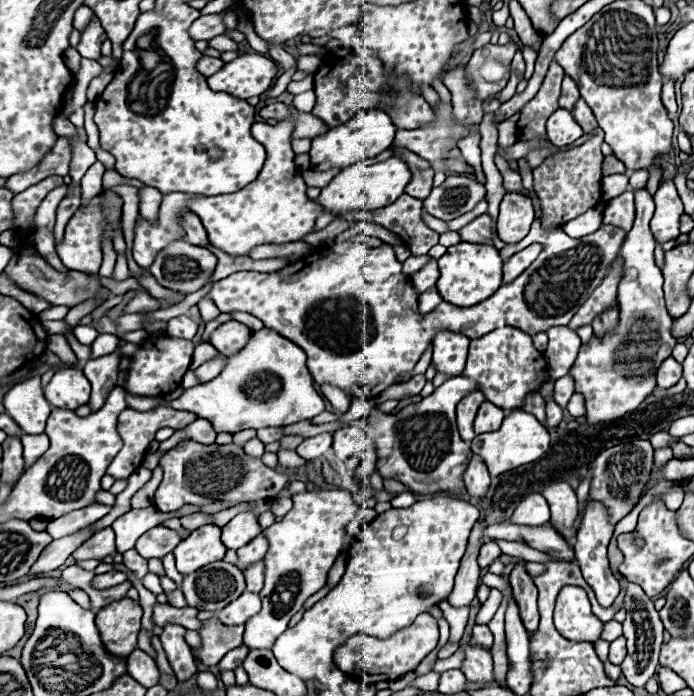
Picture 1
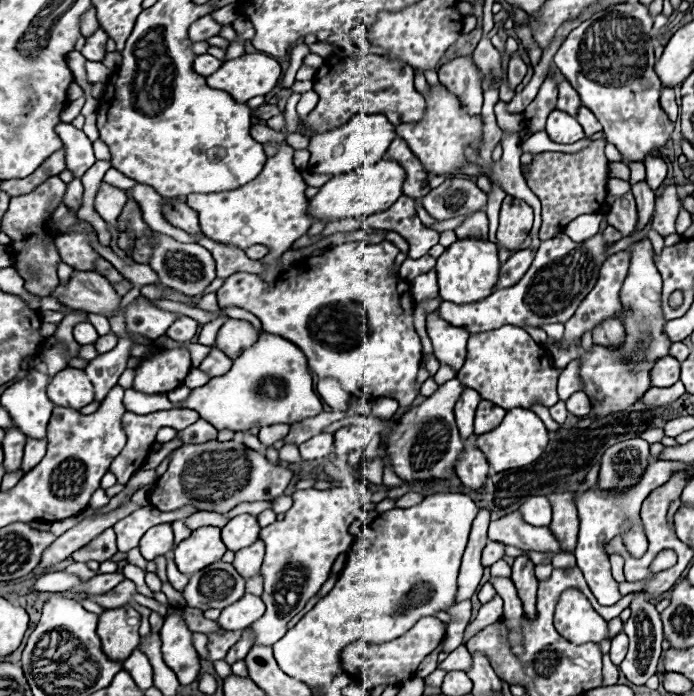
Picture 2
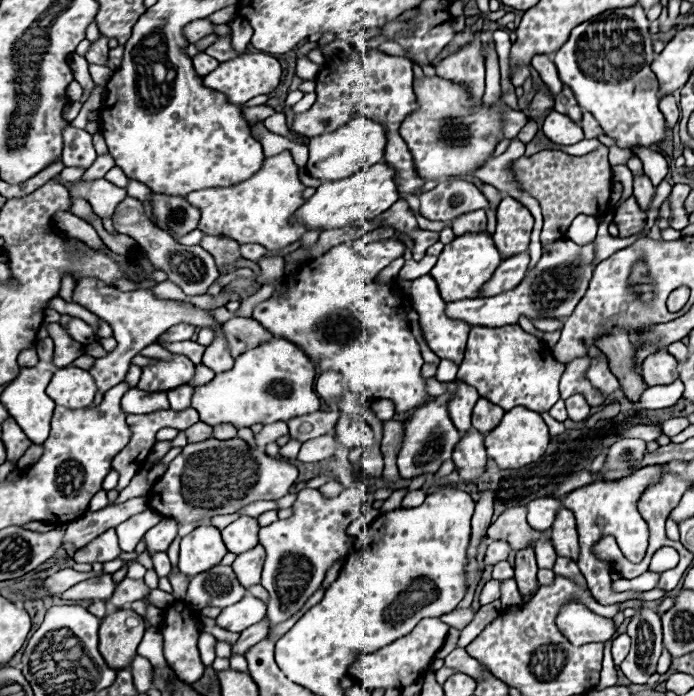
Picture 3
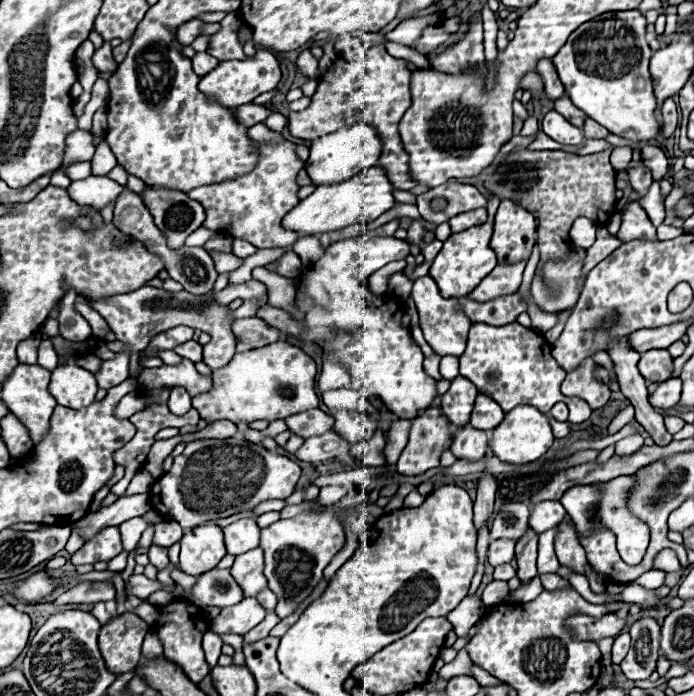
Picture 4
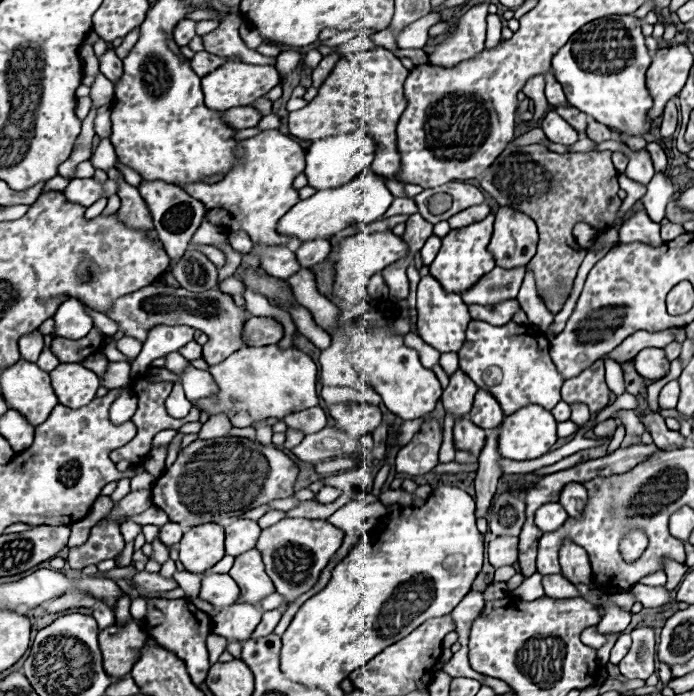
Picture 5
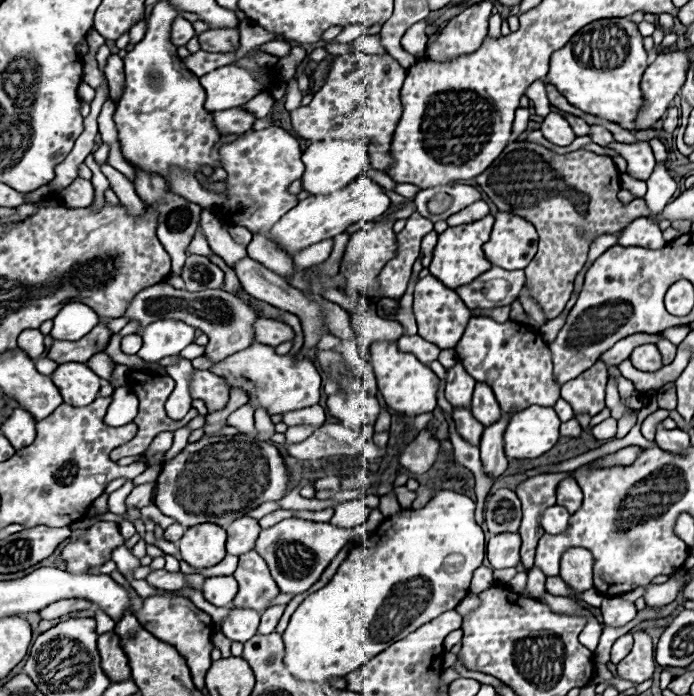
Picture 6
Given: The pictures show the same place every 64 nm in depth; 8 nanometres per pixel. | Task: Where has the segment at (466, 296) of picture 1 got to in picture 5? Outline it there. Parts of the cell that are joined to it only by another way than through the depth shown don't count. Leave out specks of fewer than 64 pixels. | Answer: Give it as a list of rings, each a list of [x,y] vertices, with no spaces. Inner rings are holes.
[[[491,212],[482,222],[470,224],[460,230],[450,230],[448,236],[442,238],[442,248],[440,248],[438,256],[434,258],[434,262],[430,264],[430,274],[442,284],[442,288],[446,292],[460,294],[460,292],[472,288],[484,274],[488,274],[496,266],[494,256],[486,250],[490,236],[492,236],[494,221],[495,215]]]

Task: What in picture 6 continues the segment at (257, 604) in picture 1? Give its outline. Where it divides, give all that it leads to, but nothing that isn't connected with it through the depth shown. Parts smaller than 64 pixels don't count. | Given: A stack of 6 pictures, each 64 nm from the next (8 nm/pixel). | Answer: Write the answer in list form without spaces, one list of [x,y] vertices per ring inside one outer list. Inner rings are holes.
[[[228,608],[228,616],[216,624],[216,632],[222,632],[232,642],[246,642],[258,632],[260,614],[250,608]]]

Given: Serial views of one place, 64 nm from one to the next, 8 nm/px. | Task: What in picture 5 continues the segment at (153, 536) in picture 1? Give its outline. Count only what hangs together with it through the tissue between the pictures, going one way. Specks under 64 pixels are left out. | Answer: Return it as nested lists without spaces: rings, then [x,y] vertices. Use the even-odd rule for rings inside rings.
[[[168,522],[168,524],[164,524],[164,526],[160,528],[158,538],[160,538],[160,542],[162,542],[164,546],[172,546],[172,544],[178,544],[178,542],[180,542],[182,534],[184,534],[184,530],[182,530],[176,522]]]

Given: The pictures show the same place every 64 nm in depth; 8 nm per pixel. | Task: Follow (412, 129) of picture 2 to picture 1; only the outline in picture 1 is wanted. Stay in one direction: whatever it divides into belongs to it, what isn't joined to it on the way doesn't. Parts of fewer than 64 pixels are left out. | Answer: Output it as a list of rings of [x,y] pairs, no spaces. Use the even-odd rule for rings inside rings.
[[[440,102],[440,110],[436,112],[436,120],[430,126],[418,130],[398,130],[394,138],[394,146],[404,146],[430,164],[448,158],[448,150],[456,146],[460,136],[468,136],[470,132],[460,126],[454,116],[452,108]]]

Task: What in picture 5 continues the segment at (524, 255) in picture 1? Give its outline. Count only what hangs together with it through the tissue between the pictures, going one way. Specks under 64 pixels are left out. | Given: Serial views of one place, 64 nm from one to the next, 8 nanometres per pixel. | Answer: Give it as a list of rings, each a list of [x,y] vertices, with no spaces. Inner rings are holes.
[[[496,266],[492,272],[482,276],[470,290],[462,292],[466,304],[498,304],[510,298],[516,298],[524,278],[524,266],[504,270]]]

